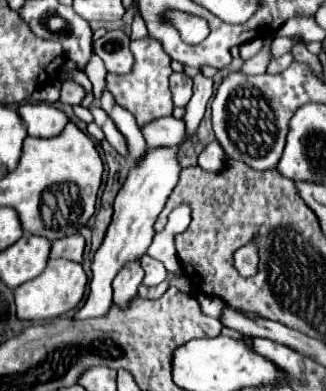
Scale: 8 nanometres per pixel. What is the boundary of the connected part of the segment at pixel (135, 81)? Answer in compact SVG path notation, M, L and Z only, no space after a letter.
M143 37L137 41L131 41L131 53L135 57L133 71L127 75L113 75L107 73L107 89L113 93L115 101L131 111L137 119L137 123L145 125L157 117L171 115L173 111L173 101L171 101L171 91L169 91L169 75L173 73L171 69L171 57L163 51L161 43L153 37Z

